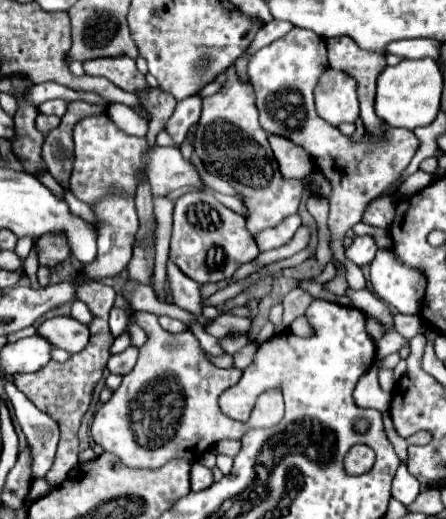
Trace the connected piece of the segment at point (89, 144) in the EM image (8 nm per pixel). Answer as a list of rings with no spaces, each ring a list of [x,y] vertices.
[[[108,114],[88,116],[80,120],[74,126],[74,170],[70,178],[70,190],[76,198],[80,198],[86,204],[96,202],[96,198],[102,198],[106,192],[112,190],[136,190],[136,174],[140,170],[146,170],[148,182],[152,186],[154,196],[166,196],[172,192],[182,190],[210,190],[210,186],[202,180],[198,174],[198,168],[192,160],[186,160],[180,150],[176,148],[154,148],[148,152],[146,138],[136,138],[124,134]]]

